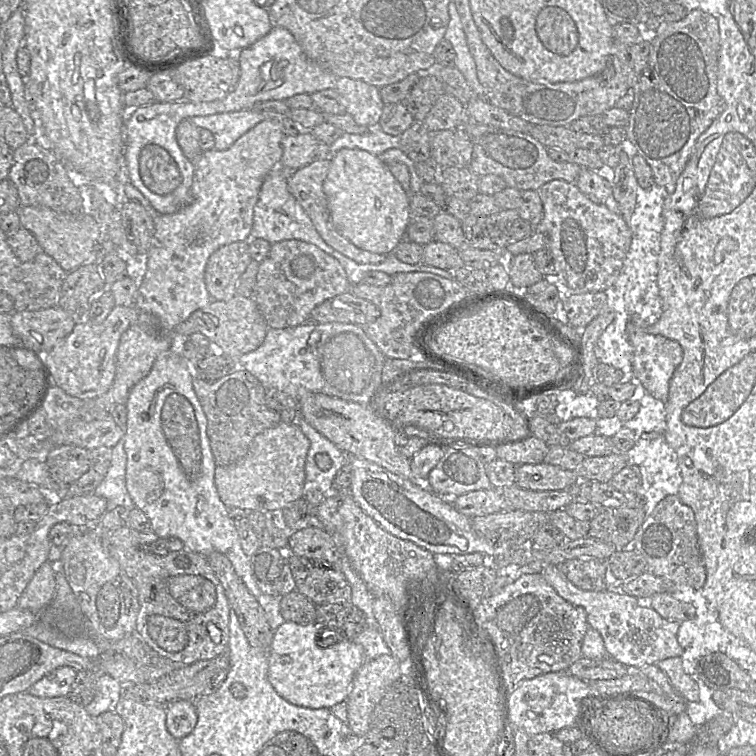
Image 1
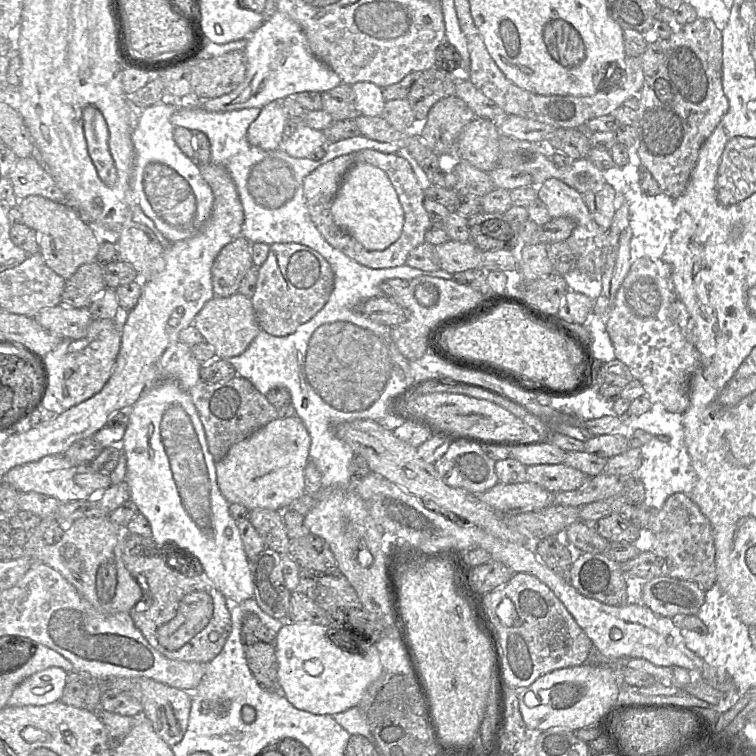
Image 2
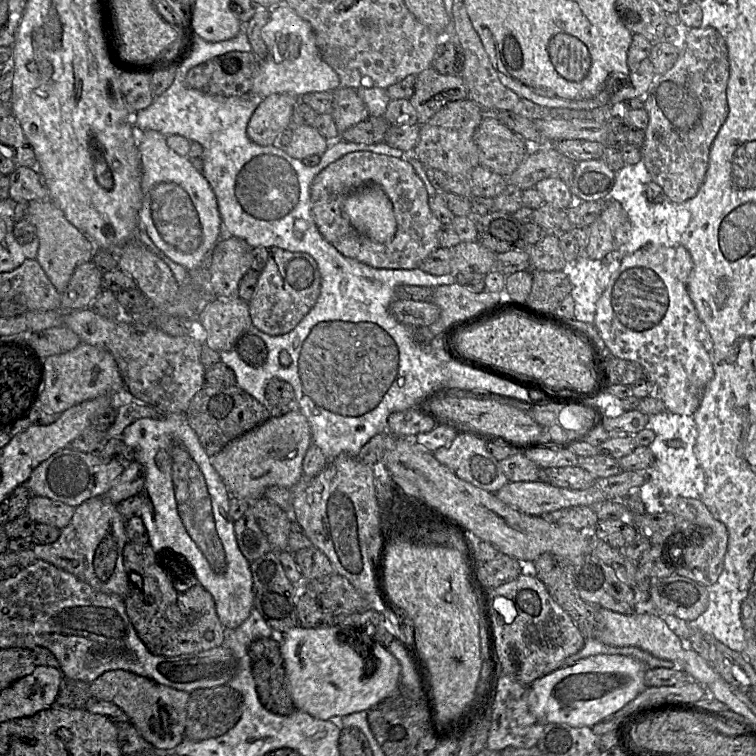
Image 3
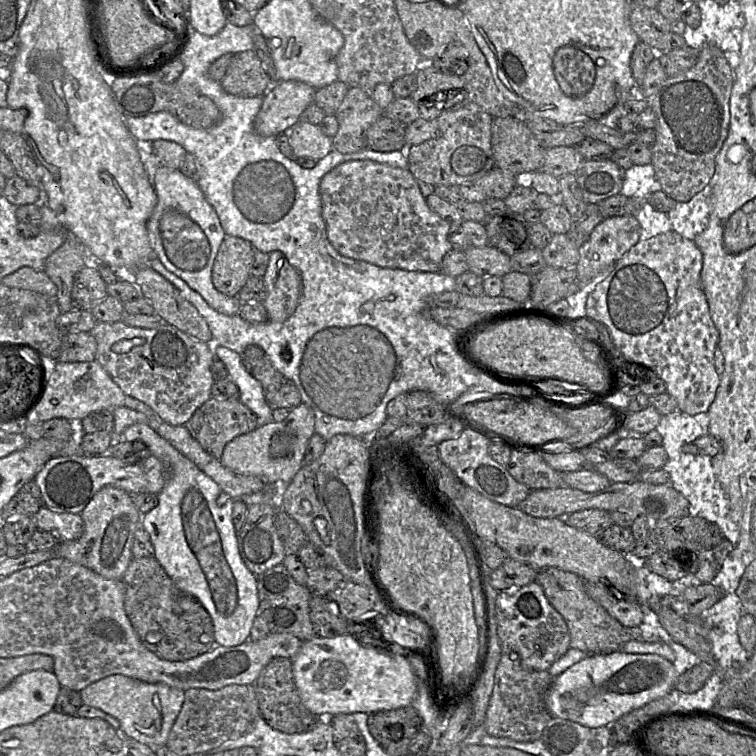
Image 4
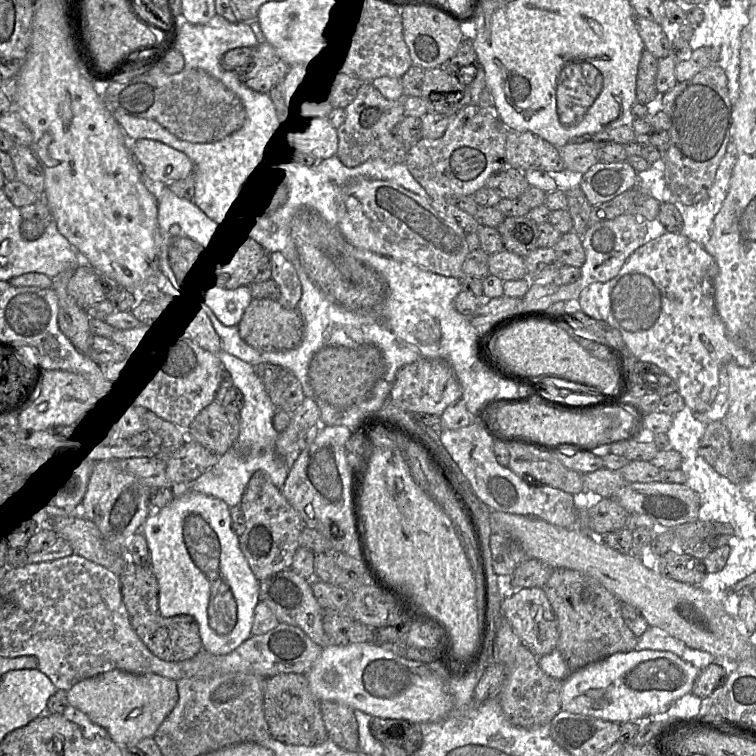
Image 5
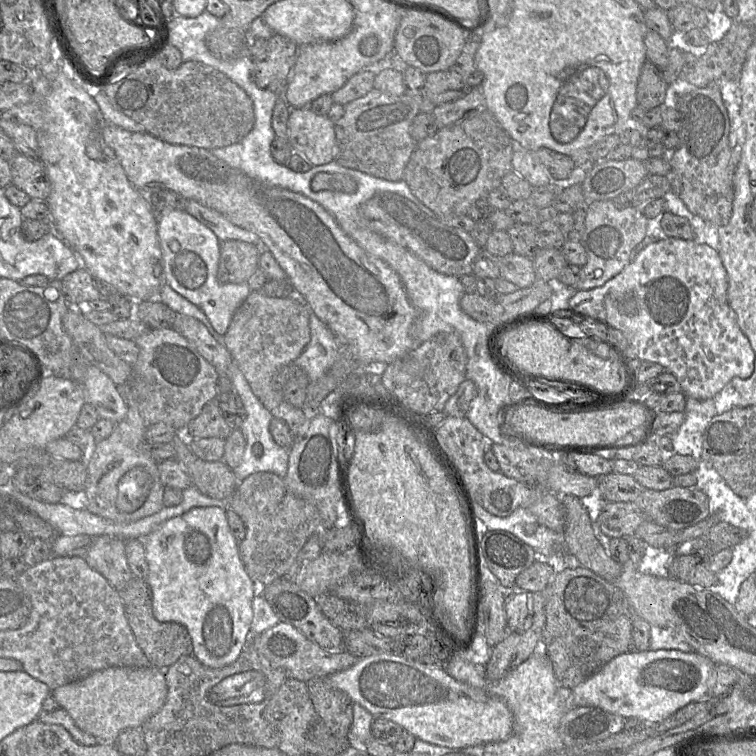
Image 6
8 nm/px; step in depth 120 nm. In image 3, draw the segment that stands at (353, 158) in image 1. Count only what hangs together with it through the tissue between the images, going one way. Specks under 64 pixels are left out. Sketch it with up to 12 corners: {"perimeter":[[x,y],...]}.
{"perimeter":[[378,185],[351,193],[343,212],[376,242],[396,233],[392,202]]}

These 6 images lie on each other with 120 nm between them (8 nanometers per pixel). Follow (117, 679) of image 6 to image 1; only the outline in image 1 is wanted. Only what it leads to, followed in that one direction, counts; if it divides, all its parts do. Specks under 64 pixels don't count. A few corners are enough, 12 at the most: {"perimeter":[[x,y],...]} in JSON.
{"perimeter":[[179,699],[166,708],[166,727],[177,740],[197,723],[194,703]]}

